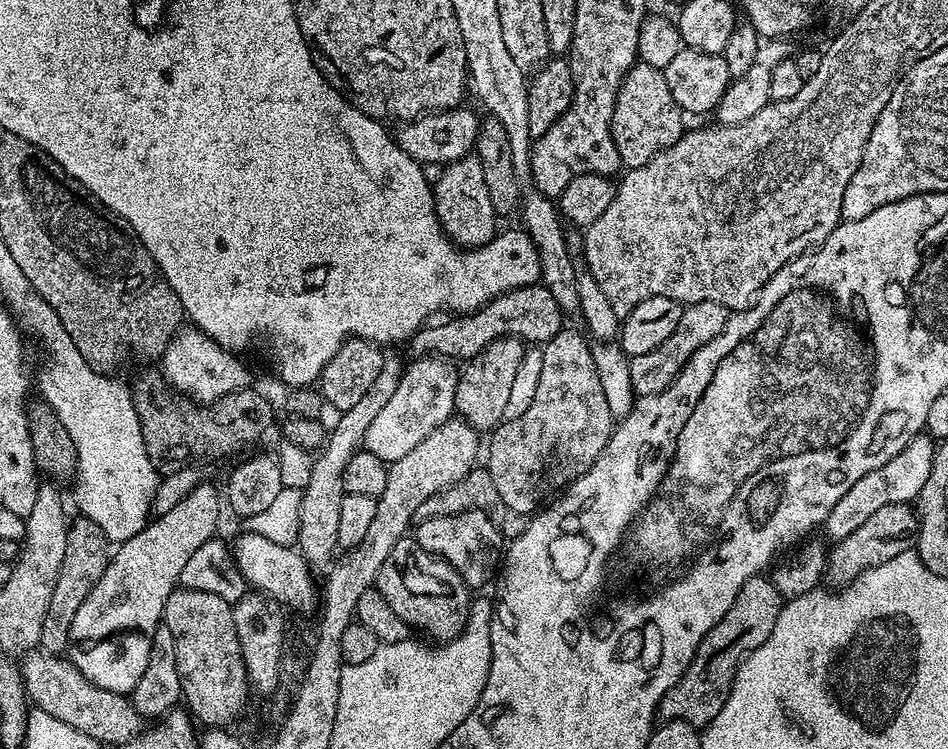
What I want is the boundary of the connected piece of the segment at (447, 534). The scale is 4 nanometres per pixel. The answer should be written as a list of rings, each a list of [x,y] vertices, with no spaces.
[[[459,512],[453,516],[441,516],[433,514],[429,520],[424,520],[420,525],[417,523],[414,528],[414,538],[427,552],[440,559],[448,561],[458,569],[464,581],[470,586],[484,584],[488,580],[488,575],[492,572],[492,567],[497,567],[498,560],[495,560],[490,553],[484,552],[487,548],[495,546],[502,540],[502,533],[484,512]]]

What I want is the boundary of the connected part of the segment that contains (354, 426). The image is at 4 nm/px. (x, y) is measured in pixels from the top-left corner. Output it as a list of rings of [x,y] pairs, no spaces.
[[[391,354],[385,355],[382,370],[379,371],[378,378],[374,380],[374,386],[370,388],[366,398],[362,398],[355,406],[350,406],[350,410],[343,412],[342,422],[339,423],[336,430],[329,433],[327,444],[319,453],[320,460],[316,460],[312,464],[308,485],[302,488],[298,548],[308,567],[313,570],[324,567],[327,569],[329,567],[328,559],[331,558],[332,551],[338,548],[336,535],[338,534],[338,520],[342,518],[342,502],[346,495],[344,475],[347,464],[354,458],[356,452],[361,451],[370,424],[381,413],[382,406],[386,405],[386,402],[390,402],[390,398],[398,390],[405,367],[405,361],[402,362]]]

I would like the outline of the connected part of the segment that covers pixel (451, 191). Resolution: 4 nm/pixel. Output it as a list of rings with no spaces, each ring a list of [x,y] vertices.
[[[476,158],[456,160],[443,169],[440,181],[435,181],[436,217],[445,232],[457,245],[483,248],[498,235],[498,215],[490,200],[490,187],[486,184],[483,166]]]

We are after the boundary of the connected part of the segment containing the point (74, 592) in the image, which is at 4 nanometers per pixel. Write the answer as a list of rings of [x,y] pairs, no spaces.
[[[82,514],[77,515],[68,525],[68,537],[66,538],[66,554],[62,558],[60,573],[56,575],[56,582],[52,600],[48,608],[45,622],[41,626],[41,649],[61,655],[72,642],[72,624],[78,609],[90,594],[93,586],[102,578],[110,559],[110,541],[108,536],[90,518]]]

